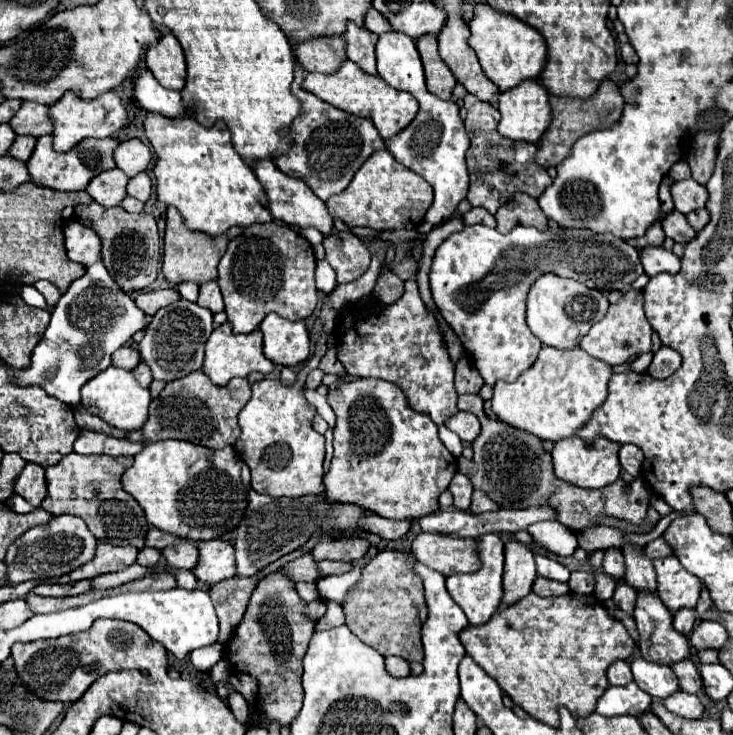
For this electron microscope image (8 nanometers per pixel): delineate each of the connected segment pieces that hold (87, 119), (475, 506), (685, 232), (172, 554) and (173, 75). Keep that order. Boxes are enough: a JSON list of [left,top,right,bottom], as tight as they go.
[[48,91,126,153],[470,491,498,513],[662,211,698,243],[164,541,198,569],[146,35,186,91]]

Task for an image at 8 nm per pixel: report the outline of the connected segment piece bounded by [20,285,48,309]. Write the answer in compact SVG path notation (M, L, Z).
M26 285L26 287L22 287L22 293L20 293L20 297L28 303L28 305L32 305L32 307L40 307L40 309L48 309L48 305L46 305L46 299L42 297L42 293L38 293L36 289L32 289L30 285Z

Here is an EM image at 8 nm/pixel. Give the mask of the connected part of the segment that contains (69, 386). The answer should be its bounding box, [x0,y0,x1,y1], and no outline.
[8,221,140,407]

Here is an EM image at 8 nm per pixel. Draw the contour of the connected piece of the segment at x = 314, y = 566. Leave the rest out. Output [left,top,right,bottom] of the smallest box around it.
[282,553,320,583]

